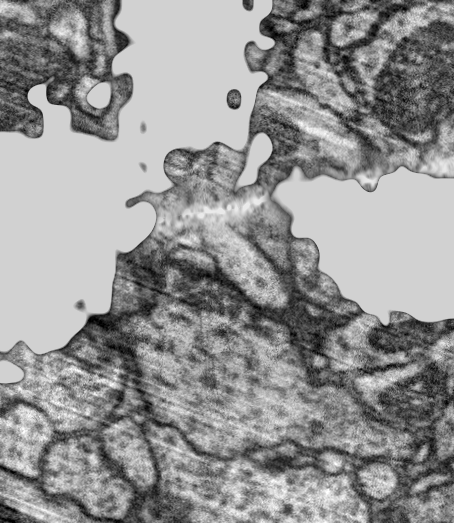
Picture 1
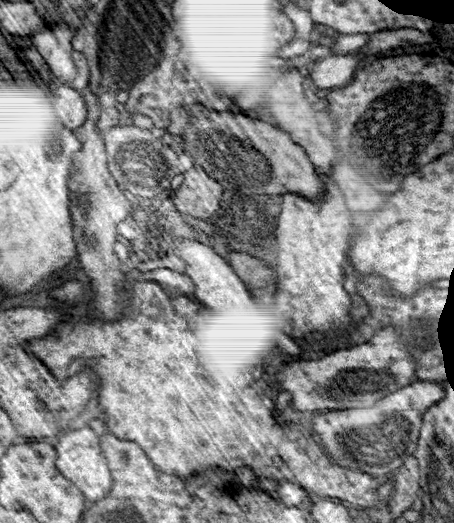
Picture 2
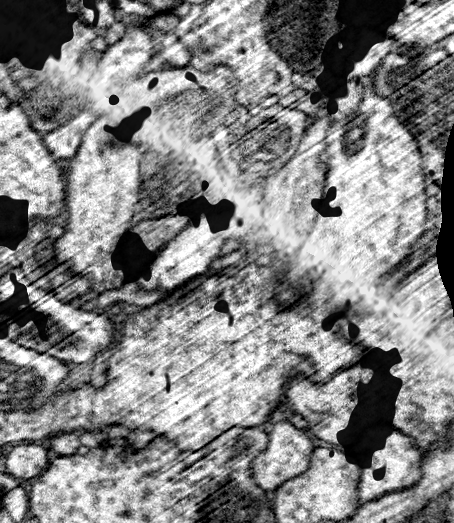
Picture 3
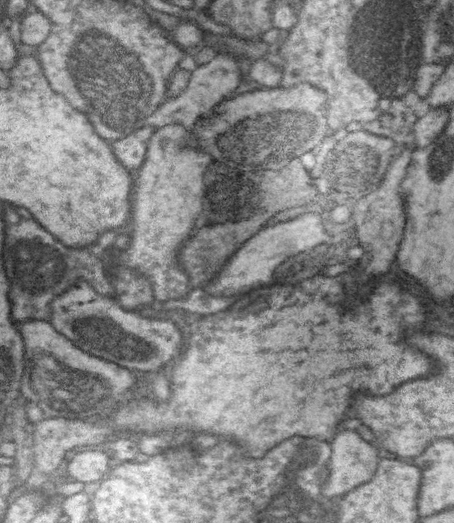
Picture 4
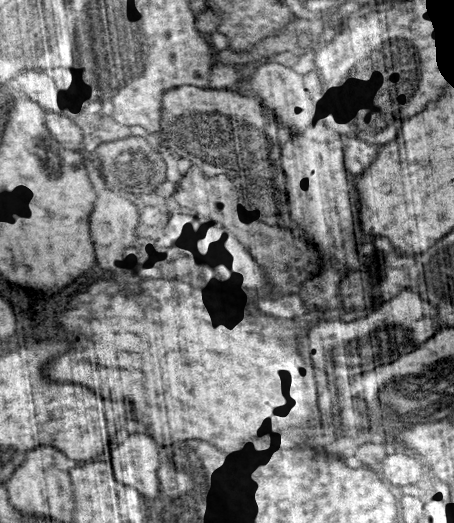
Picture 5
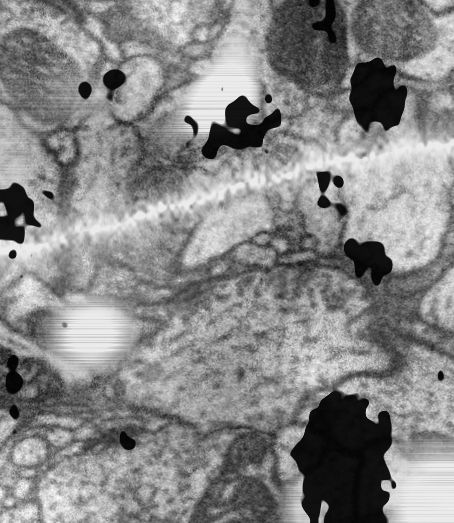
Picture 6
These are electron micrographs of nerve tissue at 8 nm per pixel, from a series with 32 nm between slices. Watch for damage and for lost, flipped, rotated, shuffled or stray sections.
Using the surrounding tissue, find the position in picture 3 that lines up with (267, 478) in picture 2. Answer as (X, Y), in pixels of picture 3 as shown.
(96, 435)

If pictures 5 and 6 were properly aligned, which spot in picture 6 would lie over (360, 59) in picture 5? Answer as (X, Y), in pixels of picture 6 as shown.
(59, 48)

